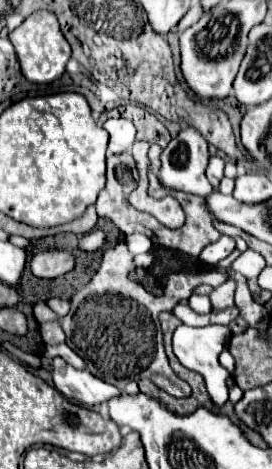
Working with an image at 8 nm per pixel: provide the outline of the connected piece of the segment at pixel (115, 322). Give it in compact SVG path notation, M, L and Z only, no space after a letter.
M125 241L117 243L113 249L103 251L101 267L97 269L95 277L69 299L71 309L61 319L67 345L85 361L89 373L119 389L125 389L127 381L135 381L135 373L139 373L139 377L151 379L157 387L171 393L173 397L191 395L191 387L175 375L165 357L159 313L171 311L179 301L187 301L193 295L193 289L203 283L213 283L213 287L217 287L209 293L213 309L231 307L235 283L221 271L187 273L183 275L185 279L169 279L163 297L155 297L145 291L143 285L129 279L133 269L133 255L129 253Z

